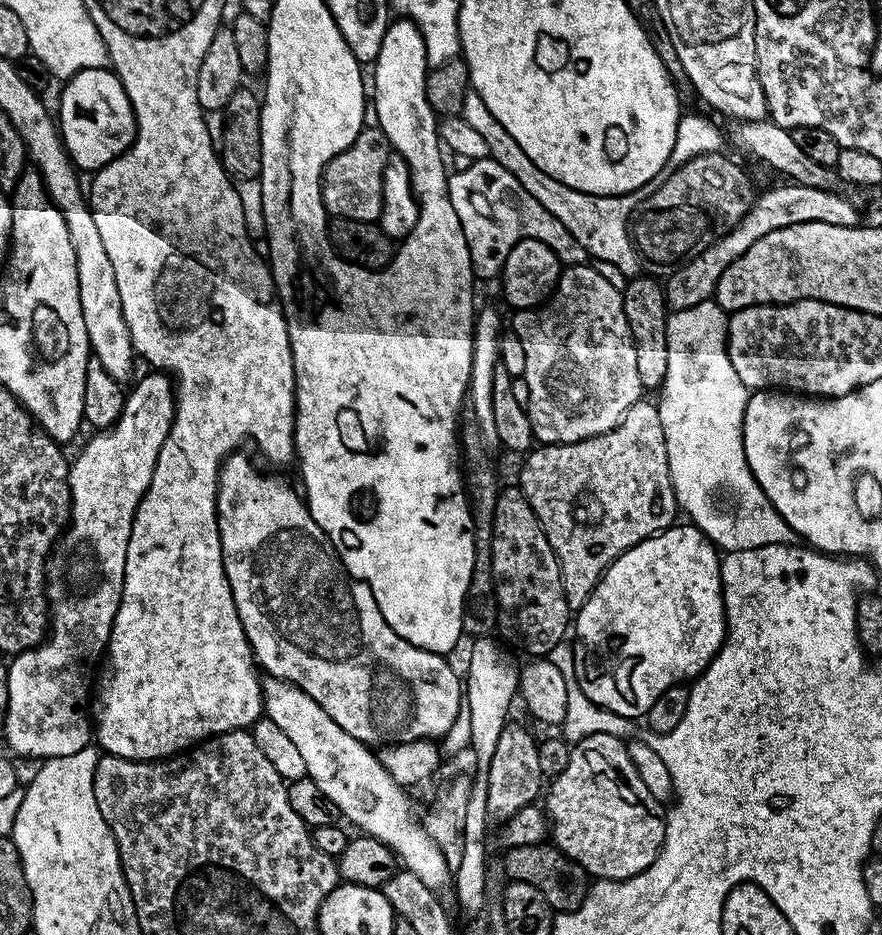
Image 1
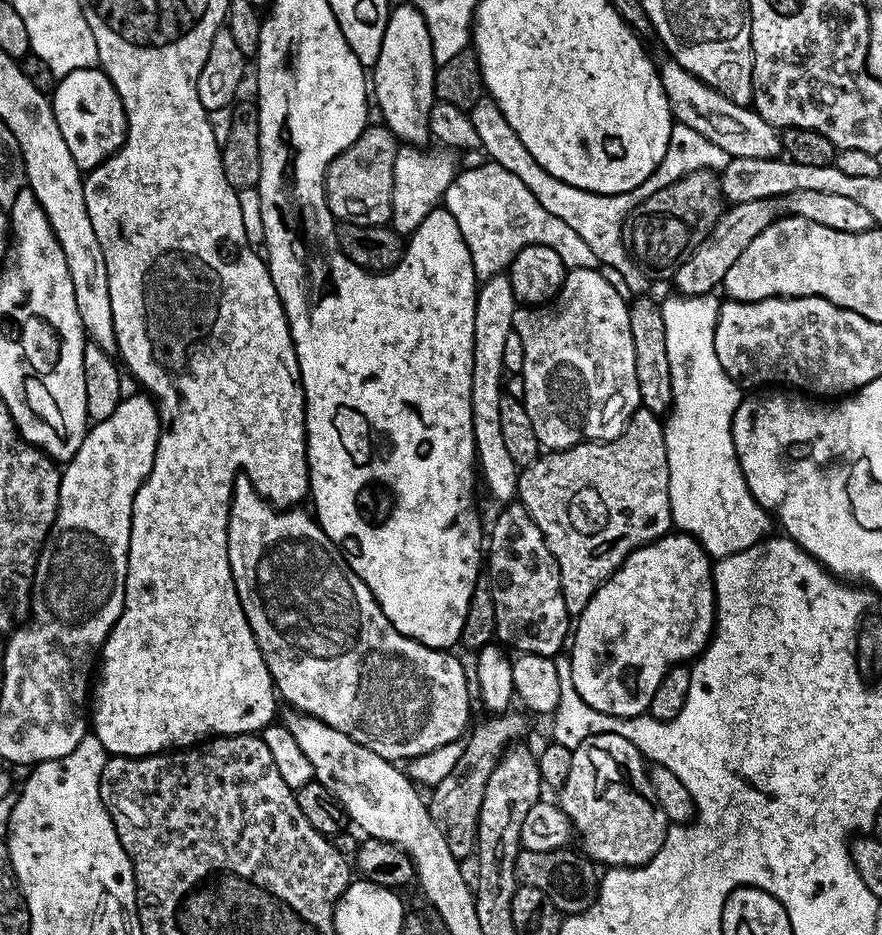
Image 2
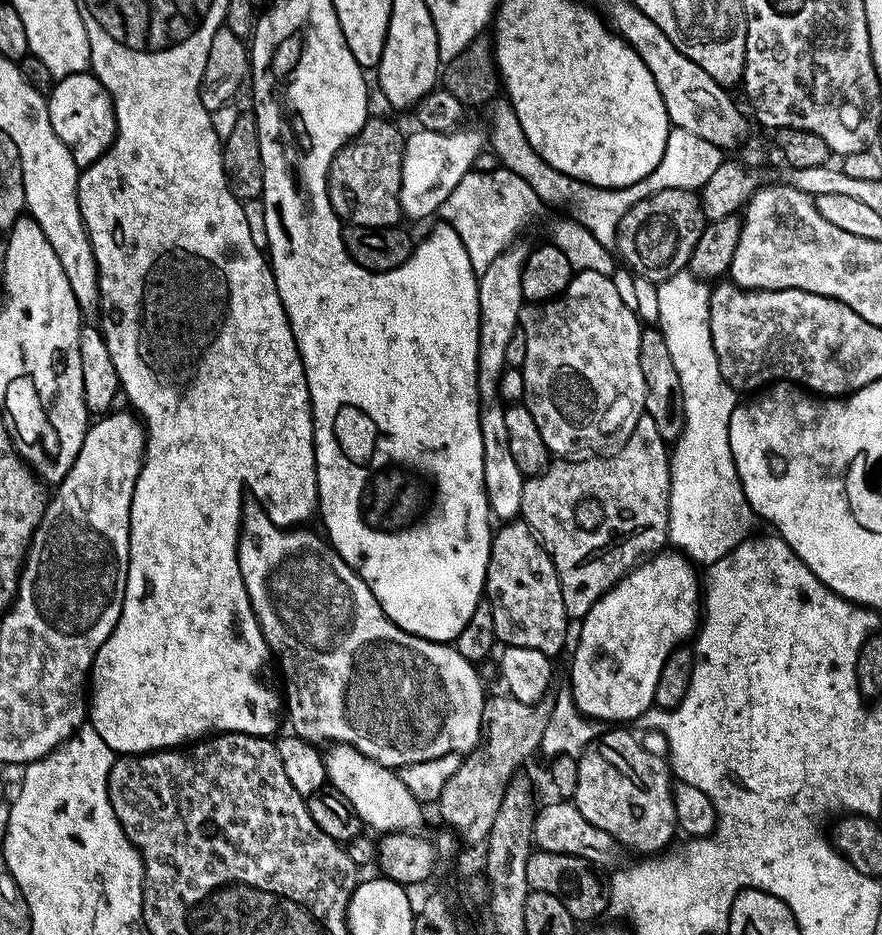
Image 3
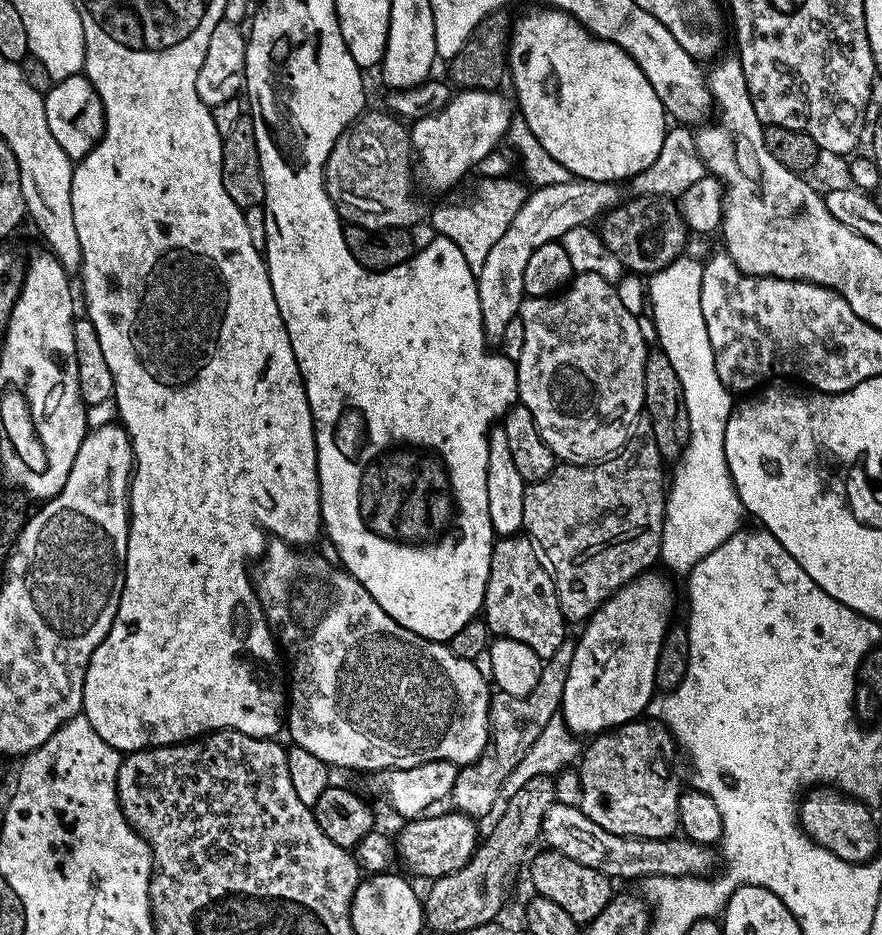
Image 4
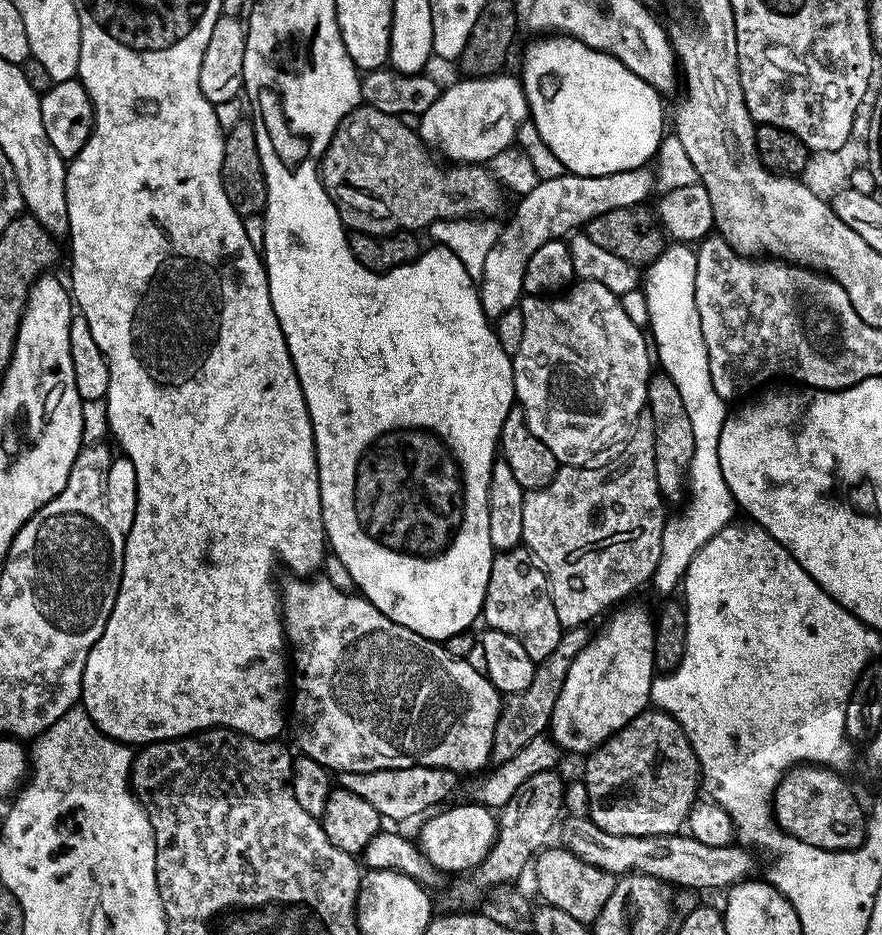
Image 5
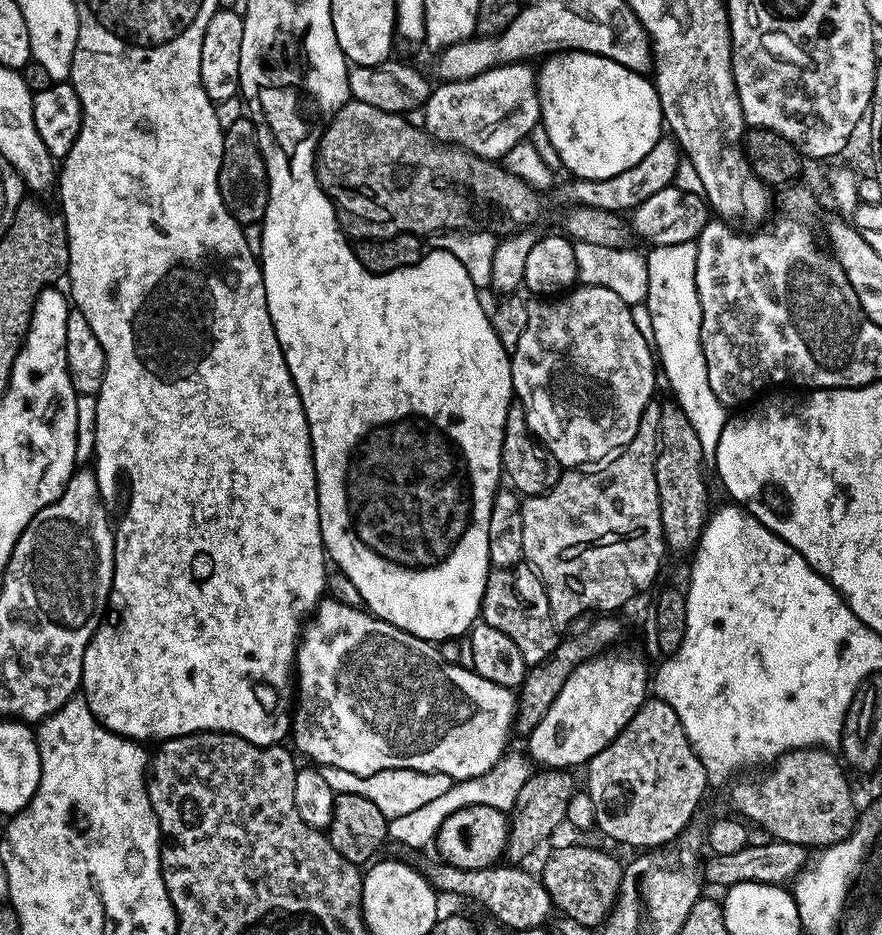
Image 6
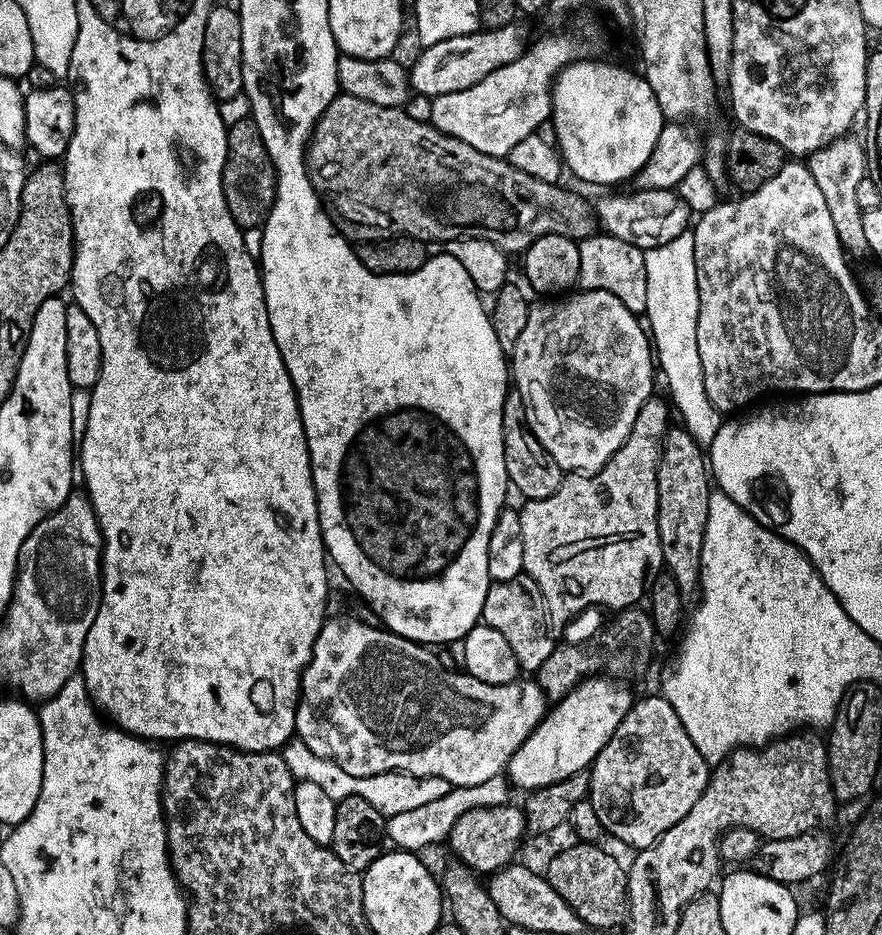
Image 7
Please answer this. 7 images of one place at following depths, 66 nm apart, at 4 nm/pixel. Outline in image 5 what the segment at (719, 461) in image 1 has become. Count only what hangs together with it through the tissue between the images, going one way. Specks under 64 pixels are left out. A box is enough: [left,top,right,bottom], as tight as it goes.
[642,242,738,594]

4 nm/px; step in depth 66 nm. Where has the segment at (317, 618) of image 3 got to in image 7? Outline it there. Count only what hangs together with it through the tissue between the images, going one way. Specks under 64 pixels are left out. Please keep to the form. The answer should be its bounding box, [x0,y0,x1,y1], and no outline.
[295,616,550,788]

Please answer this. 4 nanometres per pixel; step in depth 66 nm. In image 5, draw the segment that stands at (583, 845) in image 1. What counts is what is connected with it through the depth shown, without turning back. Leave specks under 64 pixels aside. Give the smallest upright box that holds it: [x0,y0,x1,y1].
[582,710,702,836]

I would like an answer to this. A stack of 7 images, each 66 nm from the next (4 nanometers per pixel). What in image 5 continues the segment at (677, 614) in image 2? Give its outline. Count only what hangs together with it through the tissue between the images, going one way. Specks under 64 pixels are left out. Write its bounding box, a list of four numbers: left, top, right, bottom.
[550,608,657,754]

